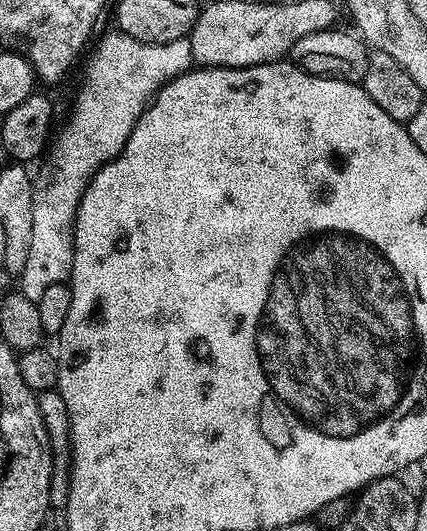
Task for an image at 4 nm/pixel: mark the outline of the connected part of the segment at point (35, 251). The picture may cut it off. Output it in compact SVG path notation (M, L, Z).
M113 31L96 51L92 63L88 67L88 79L76 101L76 111L56 147L56 166L48 177L48 182L36 189L34 199L34 228L30 231L30 255L26 255L26 267L18 274L19 288L26 299L37 301L42 294L55 285L63 285L72 276L74 267L74 227L78 203L86 191L94 175L106 162L113 161L126 147L126 139L130 139L130 131L138 123L157 91L166 83L170 83L178 75L187 73L193 68L194 54L192 42L188 37L174 39L174 43L142 43L130 35Z

